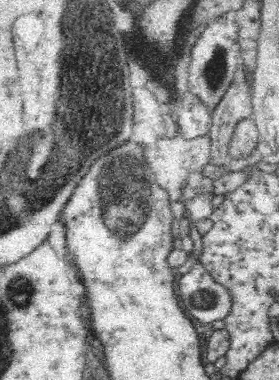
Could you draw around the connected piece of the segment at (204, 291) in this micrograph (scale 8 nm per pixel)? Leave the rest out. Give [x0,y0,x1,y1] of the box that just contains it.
[175,263,230,329]

